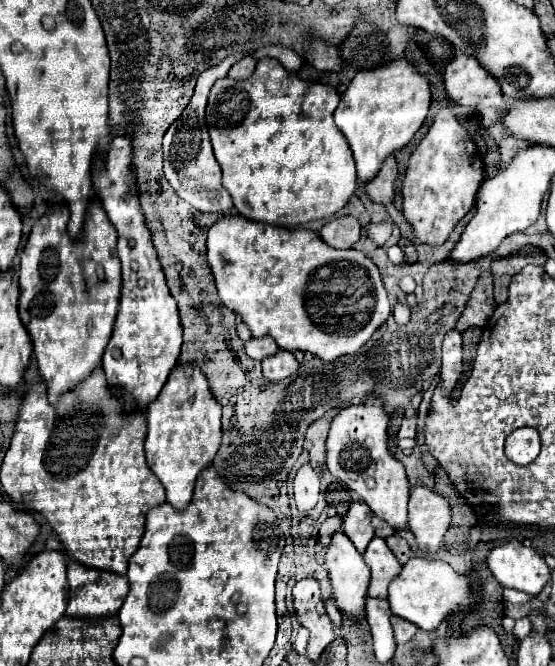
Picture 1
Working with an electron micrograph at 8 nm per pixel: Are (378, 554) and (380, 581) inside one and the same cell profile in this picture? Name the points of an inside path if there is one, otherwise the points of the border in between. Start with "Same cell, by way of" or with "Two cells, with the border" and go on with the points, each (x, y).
Same cell, by way of (376, 568)

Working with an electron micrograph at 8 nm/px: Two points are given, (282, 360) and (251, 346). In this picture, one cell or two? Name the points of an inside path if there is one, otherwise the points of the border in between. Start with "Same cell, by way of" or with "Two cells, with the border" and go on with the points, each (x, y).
Two cells, with the border (260, 362), (263, 361), (263, 359), (270, 357), (271, 355), (275, 355), (276, 350), (279, 349)

